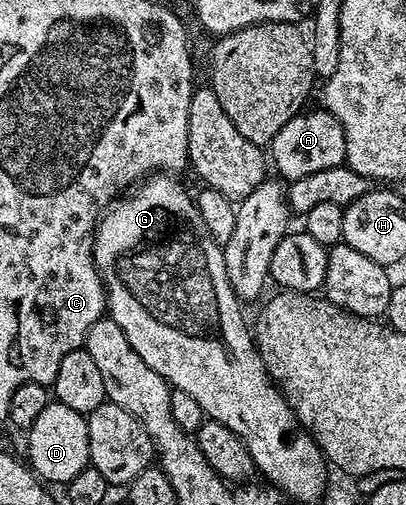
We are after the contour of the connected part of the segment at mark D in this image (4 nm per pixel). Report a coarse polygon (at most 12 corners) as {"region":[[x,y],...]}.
{"region":[[48,401],[26,462],[65,485],[90,464],[87,416]]}

